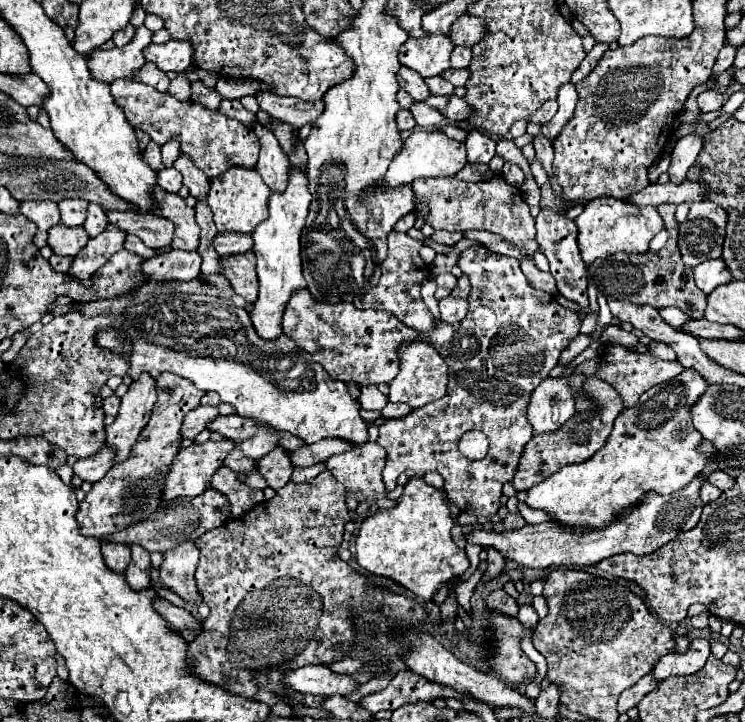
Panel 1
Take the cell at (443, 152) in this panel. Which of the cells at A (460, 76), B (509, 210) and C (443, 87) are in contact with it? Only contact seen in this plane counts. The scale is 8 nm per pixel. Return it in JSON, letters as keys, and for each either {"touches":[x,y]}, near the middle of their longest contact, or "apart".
{"A":"apart","B":{"touches":[432,177]},"C":"apart"}

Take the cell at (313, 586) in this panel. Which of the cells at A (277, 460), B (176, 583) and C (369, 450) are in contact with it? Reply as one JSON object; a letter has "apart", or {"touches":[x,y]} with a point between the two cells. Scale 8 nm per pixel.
{"A":{"touches":[282,486]},"B":{"touches":[196,567]},"C":{"touches":[337,480]}}

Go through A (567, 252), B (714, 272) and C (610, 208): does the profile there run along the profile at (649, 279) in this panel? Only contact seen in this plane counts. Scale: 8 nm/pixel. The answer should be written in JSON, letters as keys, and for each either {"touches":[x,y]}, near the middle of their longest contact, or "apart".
{"A":{"touches":[587,274]},"B":{"touches":[696,284]},"C":{"touches":[617,252]}}

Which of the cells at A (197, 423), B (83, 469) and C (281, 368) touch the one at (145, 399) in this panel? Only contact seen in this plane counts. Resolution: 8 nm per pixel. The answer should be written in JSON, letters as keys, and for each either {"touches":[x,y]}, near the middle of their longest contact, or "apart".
{"A":"apart","B":{"touches":[114,449]},"C":{"touches":[147,374]}}

